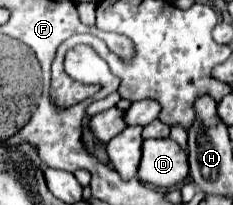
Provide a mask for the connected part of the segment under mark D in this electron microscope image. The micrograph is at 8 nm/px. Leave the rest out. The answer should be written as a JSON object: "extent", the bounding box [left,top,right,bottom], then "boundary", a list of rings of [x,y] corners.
{"extent":[139,139,189,189],"boundary":[[[149,139],[143,143],[139,179],[163,189],[175,187],[189,175],[187,153],[173,139]]]}

